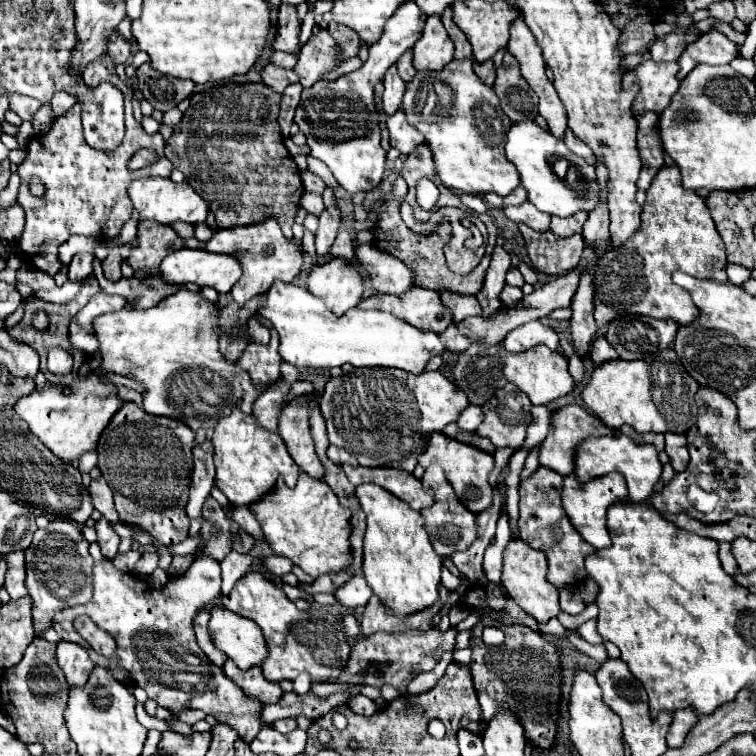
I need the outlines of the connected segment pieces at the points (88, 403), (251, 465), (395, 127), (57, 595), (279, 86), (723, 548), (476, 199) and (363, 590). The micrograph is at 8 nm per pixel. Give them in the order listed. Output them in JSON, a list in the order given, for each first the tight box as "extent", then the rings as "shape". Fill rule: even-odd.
[{"extent":[14,372,124,462],"shape":[[[90,372],[86,378],[78,376],[68,386],[70,394],[64,394],[64,384],[46,382],[42,390],[34,390],[28,396],[22,396],[14,410],[42,444],[46,444],[58,458],[72,462],[84,452],[96,450],[100,434],[110,424],[112,416],[122,408],[124,400],[118,396],[118,388],[114,384],[104,384],[96,372]]]},{"extent":[212,408,300,506],"shape":[[[234,408],[228,418],[216,424],[212,444],[216,450],[216,486],[230,500],[232,506],[252,506],[254,502],[262,500],[264,494],[274,490],[280,476],[288,486],[294,486],[298,480],[300,468],[286,452],[286,444],[282,442],[282,438],[260,428],[256,420],[248,414],[242,414],[240,408]]]},{"extent":[386,108,424,154],"shape":[[[402,108],[394,116],[386,118],[386,126],[390,132],[390,146],[398,148],[402,154],[410,154],[418,144],[424,142],[422,134],[408,124]]]},{"extent":[26,520,92,638],"shape":[[[52,520],[46,528],[36,530],[34,540],[30,544],[30,548],[26,548],[26,588],[28,594],[34,600],[32,606],[32,616],[34,616],[34,636],[42,638],[42,632],[48,630],[52,626],[52,618],[58,610],[70,608],[70,606],[78,606],[78,604],[86,604],[92,598],[92,556],[88,552],[88,540],[82,536],[82,530],[68,520]]]},{"extent":[262,64,298,92],"shape":[[[268,64],[262,68],[262,82],[274,90],[274,92],[284,92],[284,88],[288,84],[294,84],[298,82],[298,76],[294,74],[294,70],[284,70],[284,68],[278,68],[274,64]]]},{"extent":[719,541,738,577],"shape":[[[722,541],[719,544],[719,558],[724,570],[732,577],[738,568],[737,562],[731,553],[731,542]]]},{"extent":[460,194,486,214],"shape":[[[462,194],[460,196],[462,203],[477,214],[486,212],[486,203],[480,195]]]},{"extent":[334,574,372,608],"shape":[[[356,574],[350,578],[350,582],[342,584],[342,588],[338,588],[338,592],[334,592],[334,598],[346,606],[346,608],[358,608],[358,606],[366,606],[368,598],[372,596],[370,586],[366,584],[362,574]]]}]

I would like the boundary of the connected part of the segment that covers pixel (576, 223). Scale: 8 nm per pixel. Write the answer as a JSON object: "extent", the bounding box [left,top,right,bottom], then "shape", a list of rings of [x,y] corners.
{"extent":[550,212,586,238],"shape":[[[578,212],[576,216],[570,216],[570,218],[558,218],[554,216],[552,218],[552,224],[550,224],[550,230],[556,234],[556,236],[562,236],[562,238],[568,238],[572,234],[582,234],[582,226],[586,222],[586,212]]]}

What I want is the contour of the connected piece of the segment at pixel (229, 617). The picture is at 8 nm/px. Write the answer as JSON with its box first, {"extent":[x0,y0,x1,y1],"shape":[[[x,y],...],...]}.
{"extent":[210,606,266,670],"shape":[[[222,606],[212,608],[210,638],[242,670],[262,666],[262,660],[266,660],[266,640],[258,624]]]}

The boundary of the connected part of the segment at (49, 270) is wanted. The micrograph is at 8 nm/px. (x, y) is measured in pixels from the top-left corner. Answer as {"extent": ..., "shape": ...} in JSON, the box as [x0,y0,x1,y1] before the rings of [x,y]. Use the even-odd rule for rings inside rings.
{"extent":[18,56,172,276],"shape":[[[100,56],[94,60],[94,64],[88,64],[84,70],[84,78],[94,80],[98,84],[100,80],[114,82],[116,88],[126,96],[126,136],[122,144],[116,150],[94,150],[86,144],[80,124],[80,106],[76,104],[70,108],[64,116],[56,118],[50,132],[44,136],[36,136],[28,144],[28,156],[18,166],[18,176],[22,178],[18,202],[22,204],[26,212],[26,228],[22,232],[22,238],[18,240],[18,246],[28,256],[28,260],[42,272],[54,276],[62,264],[58,260],[58,246],[64,244],[72,234],[92,236],[92,238],[104,238],[112,240],[120,234],[120,228],[126,220],[130,220],[132,204],[128,198],[128,186],[132,182],[132,174],[128,170],[128,160],[140,150],[148,148],[158,154],[158,160],[146,168],[141,169],[142,177],[161,176],[168,178],[172,172],[172,162],[164,156],[164,138],[160,134],[146,134],[140,126],[140,122],[132,116],[132,88],[124,86],[120,78],[116,76],[116,68],[112,64],[112,58]],[[30,176],[38,176],[46,184],[46,194],[36,198],[28,190]]]}

